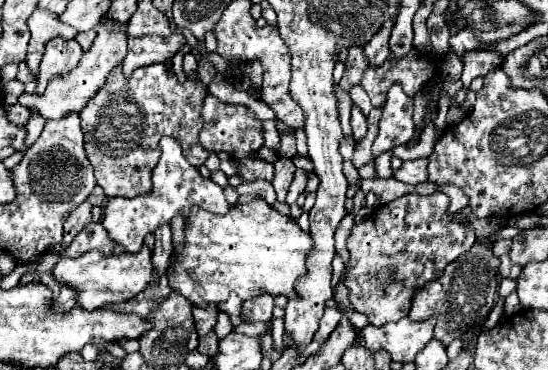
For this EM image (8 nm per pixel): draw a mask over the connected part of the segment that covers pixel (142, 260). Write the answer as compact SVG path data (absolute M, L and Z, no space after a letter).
M143 246L139 254L119 254L119 256L103 256L97 250L85 252L77 258L59 256L57 264L51 270L51 276L59 282L59 286L69 286L75 290L77 304L85 310L103 308L107 302L123 302L145 290L149 282L153 282L153 266L151 266L151 250Z

